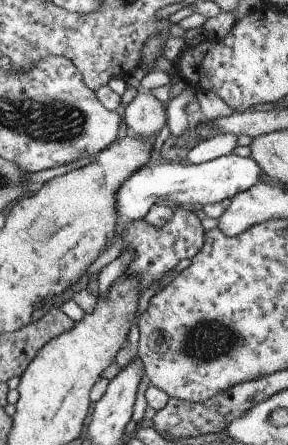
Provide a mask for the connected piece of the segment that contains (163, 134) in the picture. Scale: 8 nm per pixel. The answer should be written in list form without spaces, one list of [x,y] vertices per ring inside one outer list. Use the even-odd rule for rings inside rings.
[[[165,123],[154,139],[147,164],[128,176],[115,192],[113,203],[116,216],[120,219],[127,217],[133,221],[140,220],[147,215],[152,205],[161,203],[168,203],[173,207],[219,203],[223,199],[232,198],[236,193],[248,190],[262,176],[259,166],[251,158],[232,154],[219,156],[200,164],[180,165],[180,163],[165,162],[160,165],[158,154],[169,135]]]

